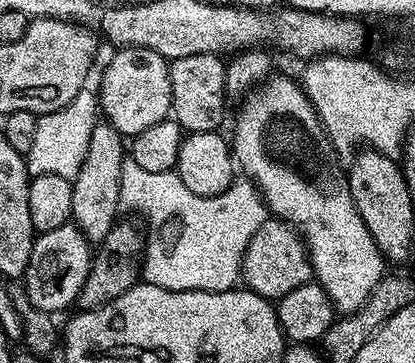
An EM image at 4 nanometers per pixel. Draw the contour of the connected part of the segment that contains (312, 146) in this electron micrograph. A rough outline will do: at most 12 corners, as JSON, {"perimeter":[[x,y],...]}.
{"perimeter":[[295,77],[241,104],[232,151],[302,237],[335,313],[384,257]]}

